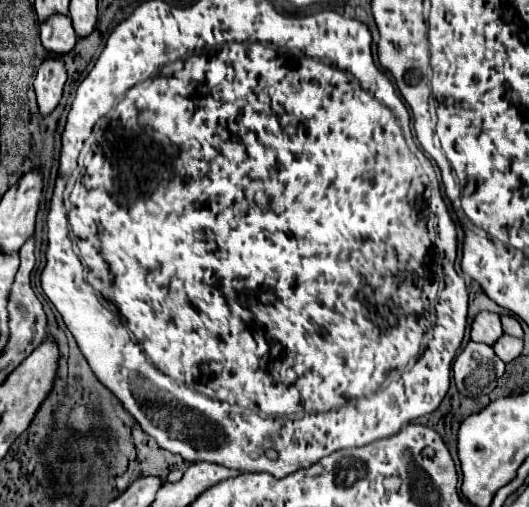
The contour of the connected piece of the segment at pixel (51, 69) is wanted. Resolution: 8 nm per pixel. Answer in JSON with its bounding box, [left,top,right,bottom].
[35,57,67,115]

